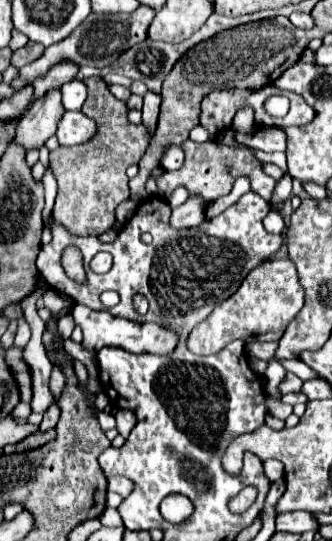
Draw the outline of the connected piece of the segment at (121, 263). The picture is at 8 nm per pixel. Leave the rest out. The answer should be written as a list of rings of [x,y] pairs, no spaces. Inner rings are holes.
[[[248,192],[240,198],[236,206],[224,210],[220,216],[208,220],[204,226],[178,230],[172,228],[168,220],[170,216],[168,200],[160,196],[150,196],[136,208],[134,216],[120,228],[118,238],[110,244],[104,244],[92,236],[88,238],[74,236],[50,216],[48,228],[52,232],[52,240],[46,246],[42,246],[38,254],[38,270],[54,290],[64,292],[76,304],[84,304],[92,310],[102,310],[100,294],[106,290],[114,290],[120,294],[120,302],[108,308],[112,316],[128,318],[134,322],[156,320],[158,324],[176,328],[176,332],[180,332],[186,338],[190,330],[198,322],[202,322],[202,318],[208,318],[208,314],[216,306],[216,300],[220,302],[230,298],[238,290],[242,278],[252,268],[256,268],[260,262],[264,262],[266,258],[270,258],[274,252],[280,250],[284,238],[266,232],[262,226],[262,220],[268,212],[270,204],[264,198],[256,196],[254,192]],[[142,232],[152,234],[152,244],[144,244],[140,240]],[[66,246],[78,246],[84,256],[86,270],[84,284],[70,280],[60,264],[60,256]],[[98,252],[110,252],[114,256],[114,264],[106,274],[96,274],[90,268],[90,260]],[[134,294],[146,296],[150,304],[144,316],[132,310]]]

